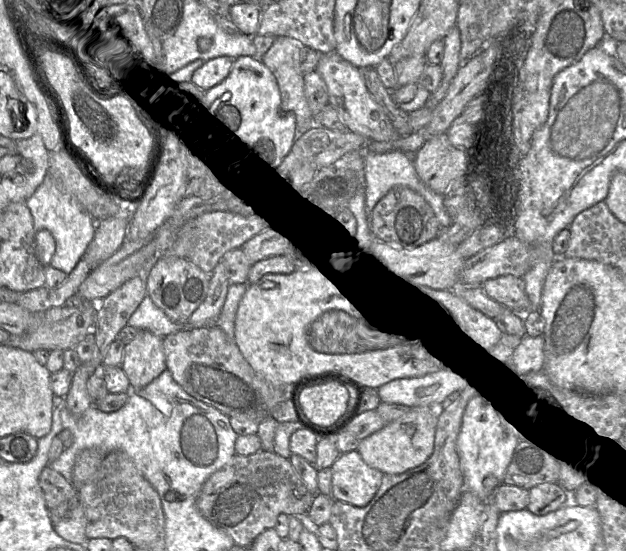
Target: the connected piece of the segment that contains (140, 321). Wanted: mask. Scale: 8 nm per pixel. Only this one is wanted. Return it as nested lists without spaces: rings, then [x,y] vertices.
[[[146,295],[135,312],[128,320],[128,324],[138,330],[147,330],[155,335],[167,337],[187,327],[172,321],[160,308]]]

